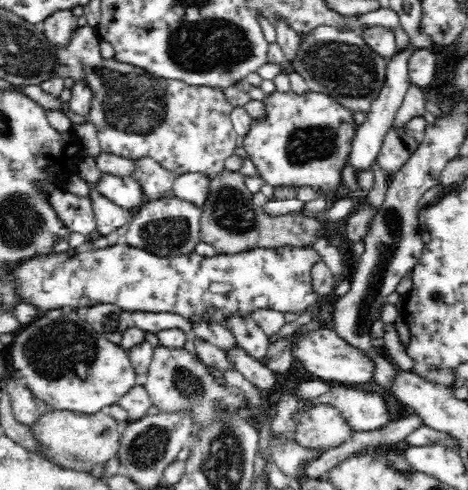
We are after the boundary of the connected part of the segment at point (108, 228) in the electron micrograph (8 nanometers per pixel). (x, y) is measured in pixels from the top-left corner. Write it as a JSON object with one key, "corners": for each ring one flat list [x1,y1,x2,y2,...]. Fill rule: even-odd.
{"corners":[[92,192,90,198,93,204,94,220,96,221,96,236,108,236,126,224,127,210,105,200,104,197,100,196,100,193]]}

